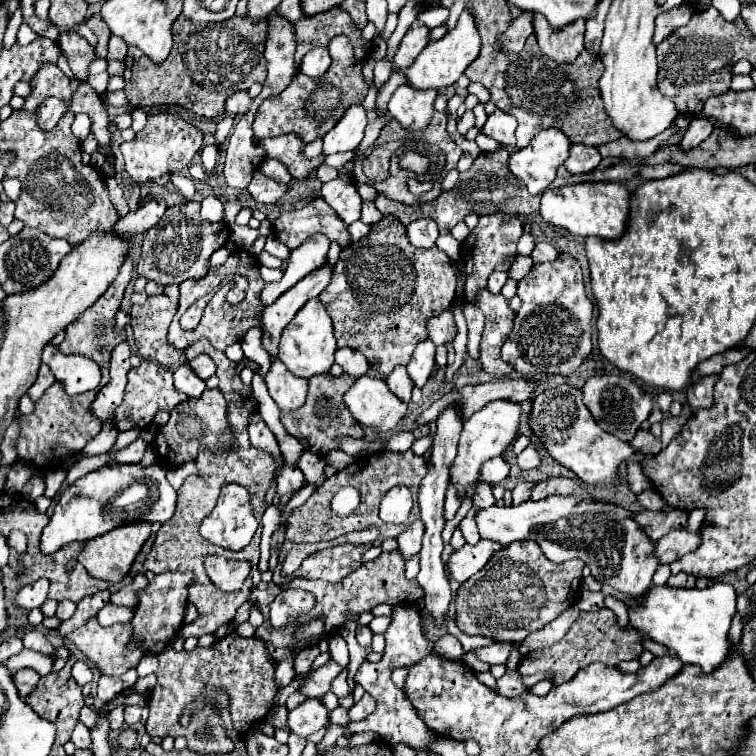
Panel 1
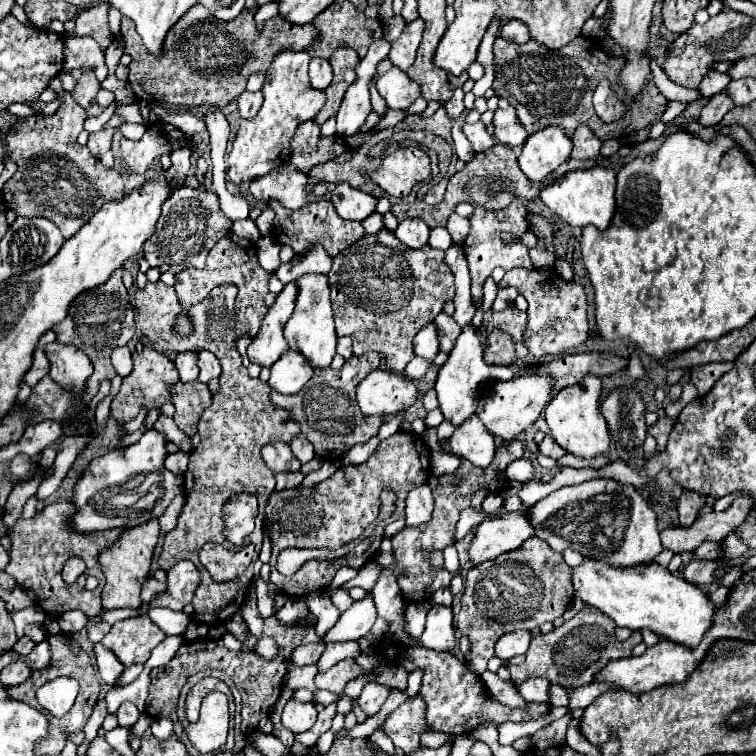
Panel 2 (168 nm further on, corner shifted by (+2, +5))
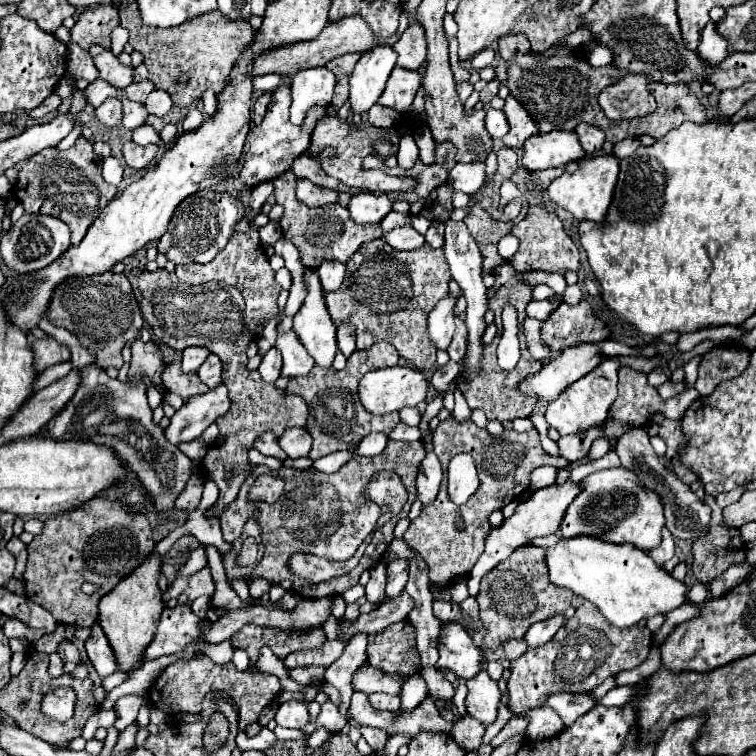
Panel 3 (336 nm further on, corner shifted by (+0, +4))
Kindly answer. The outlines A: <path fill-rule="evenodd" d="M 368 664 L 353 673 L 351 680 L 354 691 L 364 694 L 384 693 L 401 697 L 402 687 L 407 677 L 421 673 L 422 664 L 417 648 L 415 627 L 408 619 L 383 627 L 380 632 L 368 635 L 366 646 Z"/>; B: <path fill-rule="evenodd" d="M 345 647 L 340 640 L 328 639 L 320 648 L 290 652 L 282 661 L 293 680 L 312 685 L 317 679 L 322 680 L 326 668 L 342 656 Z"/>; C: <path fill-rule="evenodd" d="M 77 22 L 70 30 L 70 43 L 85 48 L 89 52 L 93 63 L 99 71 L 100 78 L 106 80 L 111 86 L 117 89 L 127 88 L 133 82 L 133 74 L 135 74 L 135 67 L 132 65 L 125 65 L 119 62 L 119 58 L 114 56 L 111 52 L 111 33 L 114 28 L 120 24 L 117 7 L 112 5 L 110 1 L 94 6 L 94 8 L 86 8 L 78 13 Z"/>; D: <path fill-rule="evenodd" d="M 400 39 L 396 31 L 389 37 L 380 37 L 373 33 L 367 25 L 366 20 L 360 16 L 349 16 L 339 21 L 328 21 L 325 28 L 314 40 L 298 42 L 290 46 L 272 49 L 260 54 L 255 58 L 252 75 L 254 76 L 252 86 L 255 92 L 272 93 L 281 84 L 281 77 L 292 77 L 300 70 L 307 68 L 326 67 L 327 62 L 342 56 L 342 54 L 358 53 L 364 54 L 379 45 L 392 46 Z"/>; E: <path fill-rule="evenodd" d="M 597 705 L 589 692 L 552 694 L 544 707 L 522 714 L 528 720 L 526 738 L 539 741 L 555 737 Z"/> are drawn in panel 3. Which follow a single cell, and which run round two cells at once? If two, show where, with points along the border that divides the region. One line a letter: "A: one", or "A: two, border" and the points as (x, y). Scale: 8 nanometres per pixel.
A: two, border (367, 664), (372, 664), (387, 673), (398, 672), (406, 677)
B: two, border (325, 668), (323, 666), (311, 665), (288, 670)
C: two, border (89, 50), (95, 44), (101, 45), (110, 51)
D: two, border (281, 76), (270, 72), (254, 77)
E: two, border (546, 705), (557, 714), (566, 725)

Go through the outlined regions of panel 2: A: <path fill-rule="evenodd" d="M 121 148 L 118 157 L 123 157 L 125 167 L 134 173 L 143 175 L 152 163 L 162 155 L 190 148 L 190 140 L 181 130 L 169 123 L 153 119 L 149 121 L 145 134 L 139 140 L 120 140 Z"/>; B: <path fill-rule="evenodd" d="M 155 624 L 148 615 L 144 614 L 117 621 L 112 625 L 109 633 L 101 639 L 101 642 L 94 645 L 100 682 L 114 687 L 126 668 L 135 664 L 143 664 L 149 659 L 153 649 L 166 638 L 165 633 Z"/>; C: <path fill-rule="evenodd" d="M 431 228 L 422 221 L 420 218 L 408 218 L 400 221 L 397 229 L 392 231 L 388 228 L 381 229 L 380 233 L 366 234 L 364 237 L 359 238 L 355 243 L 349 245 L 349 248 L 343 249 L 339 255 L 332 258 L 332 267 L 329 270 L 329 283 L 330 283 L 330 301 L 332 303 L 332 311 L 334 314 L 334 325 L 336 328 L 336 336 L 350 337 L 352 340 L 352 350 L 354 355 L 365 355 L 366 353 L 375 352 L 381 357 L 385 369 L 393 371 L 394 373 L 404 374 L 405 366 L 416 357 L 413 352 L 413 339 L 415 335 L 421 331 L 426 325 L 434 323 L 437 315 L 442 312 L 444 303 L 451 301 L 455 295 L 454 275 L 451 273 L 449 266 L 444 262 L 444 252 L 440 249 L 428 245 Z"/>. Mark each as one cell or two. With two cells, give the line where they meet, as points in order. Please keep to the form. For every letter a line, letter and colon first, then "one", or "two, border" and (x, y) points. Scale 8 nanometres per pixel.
A: one
B: two, border (101, 642), (113, 654), (125, 668)
C: two, border (395, 231), (395, 235), (411, 248), (427, 244)

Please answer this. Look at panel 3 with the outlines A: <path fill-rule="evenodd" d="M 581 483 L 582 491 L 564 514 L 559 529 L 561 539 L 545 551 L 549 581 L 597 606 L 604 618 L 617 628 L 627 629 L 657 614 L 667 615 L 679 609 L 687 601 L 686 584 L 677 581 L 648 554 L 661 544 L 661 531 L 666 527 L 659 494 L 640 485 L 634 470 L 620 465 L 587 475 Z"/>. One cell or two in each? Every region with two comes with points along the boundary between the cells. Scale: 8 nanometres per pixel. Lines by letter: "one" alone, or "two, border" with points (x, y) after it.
A: two, border (561, 537), (572, 537), (585, 533), (614, 543), (627, 542), (647, 552)

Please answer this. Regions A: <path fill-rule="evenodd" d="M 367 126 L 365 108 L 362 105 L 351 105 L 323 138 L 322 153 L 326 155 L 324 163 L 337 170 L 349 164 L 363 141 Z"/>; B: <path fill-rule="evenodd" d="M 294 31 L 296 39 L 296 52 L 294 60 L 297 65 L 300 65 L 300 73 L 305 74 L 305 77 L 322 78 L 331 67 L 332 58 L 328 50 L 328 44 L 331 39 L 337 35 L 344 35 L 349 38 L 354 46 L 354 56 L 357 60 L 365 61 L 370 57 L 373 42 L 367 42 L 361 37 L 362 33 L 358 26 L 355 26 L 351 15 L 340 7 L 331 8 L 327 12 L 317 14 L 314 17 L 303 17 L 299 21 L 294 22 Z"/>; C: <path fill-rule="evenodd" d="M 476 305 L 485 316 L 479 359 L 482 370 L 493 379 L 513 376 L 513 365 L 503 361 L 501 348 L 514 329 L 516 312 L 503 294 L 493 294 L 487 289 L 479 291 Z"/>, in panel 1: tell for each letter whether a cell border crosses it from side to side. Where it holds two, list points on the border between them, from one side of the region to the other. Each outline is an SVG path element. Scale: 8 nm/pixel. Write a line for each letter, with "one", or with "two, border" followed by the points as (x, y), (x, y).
A: two, border (355, 150), (348, 149), (326, 155)
B: two, border (327, 47), (316, 45), (302, 58), (300, 65)
C: one

